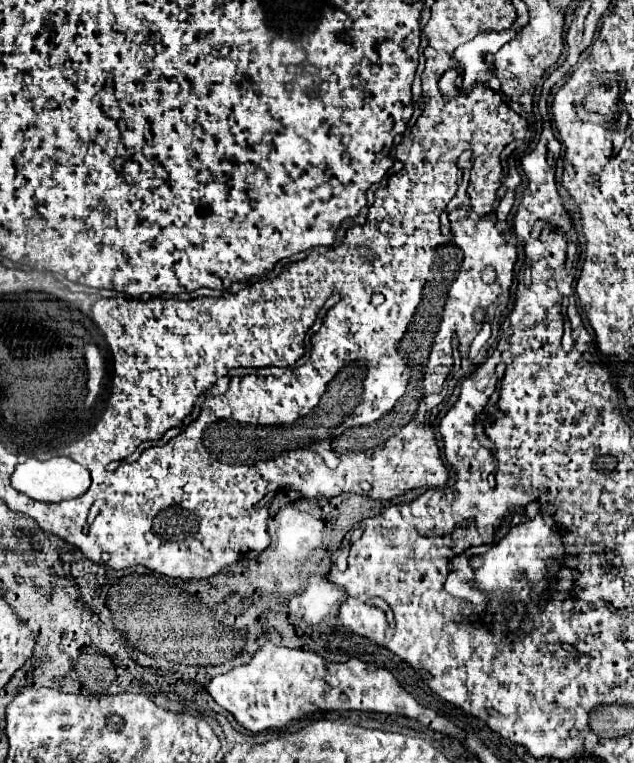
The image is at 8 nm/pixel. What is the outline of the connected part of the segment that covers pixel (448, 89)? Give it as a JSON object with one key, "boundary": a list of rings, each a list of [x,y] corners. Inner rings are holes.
{"boundary":[[[449,71],[449,73],[445,73],[445,77],[441,77],[441,93],[445,95],[445,97],[453,97],[455,93],[459,93],[457,91],[457,87],[453,87],[453,81],[455,81],[455,71]]]}

